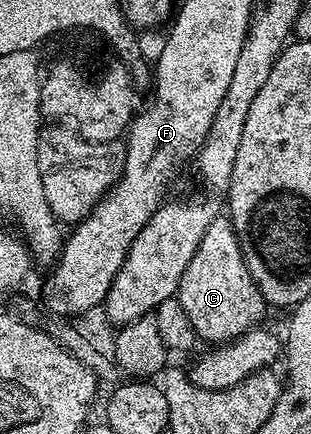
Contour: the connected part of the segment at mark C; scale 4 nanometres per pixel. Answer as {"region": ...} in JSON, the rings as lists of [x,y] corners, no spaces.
{"region":[[[216,218],[206,229],[194,257],[190,257],[190,265],[186,265],[186,273],[182,273],[178,298],[197,336],[208,345],[230,343],[259,324],[256,322],[266,312],[266,304],[242,257],[236,231],[227,218]]]}

